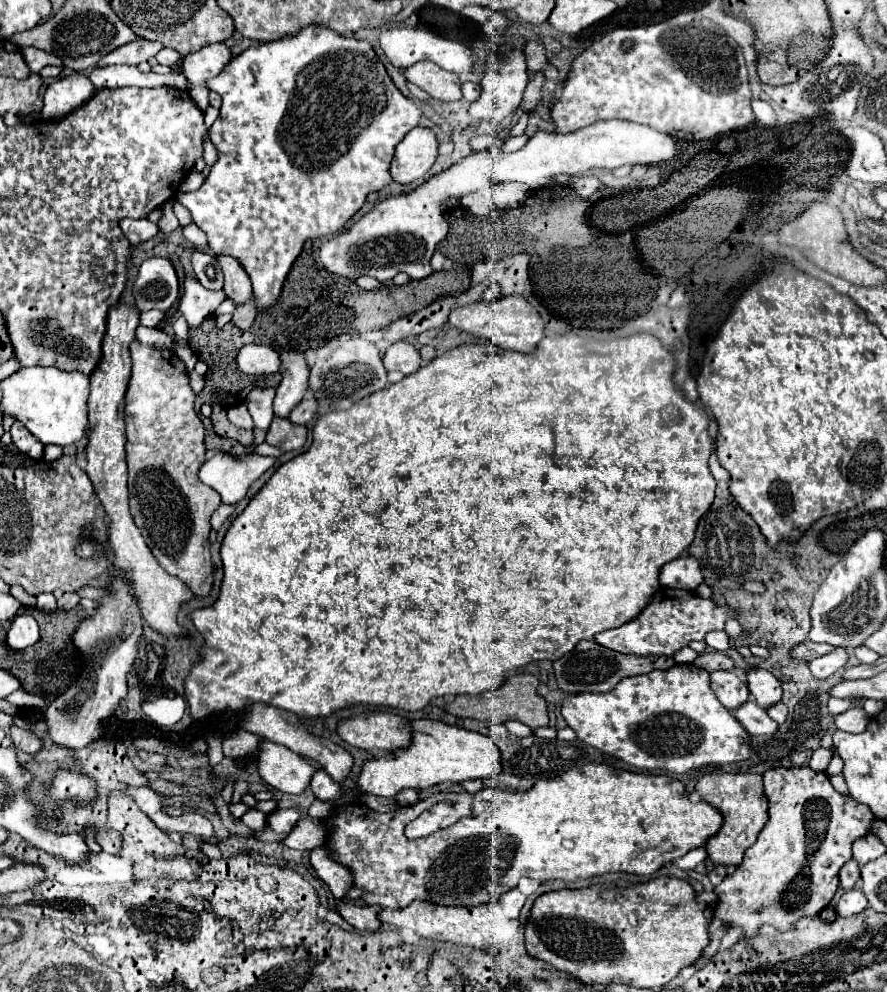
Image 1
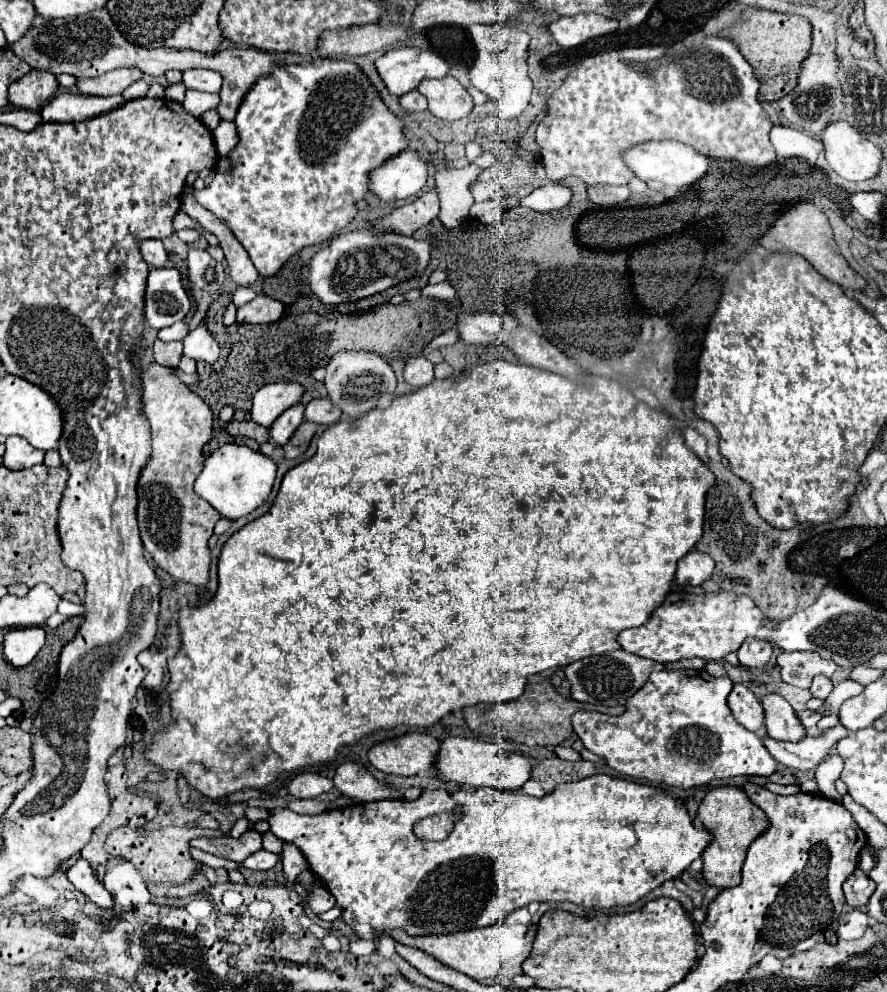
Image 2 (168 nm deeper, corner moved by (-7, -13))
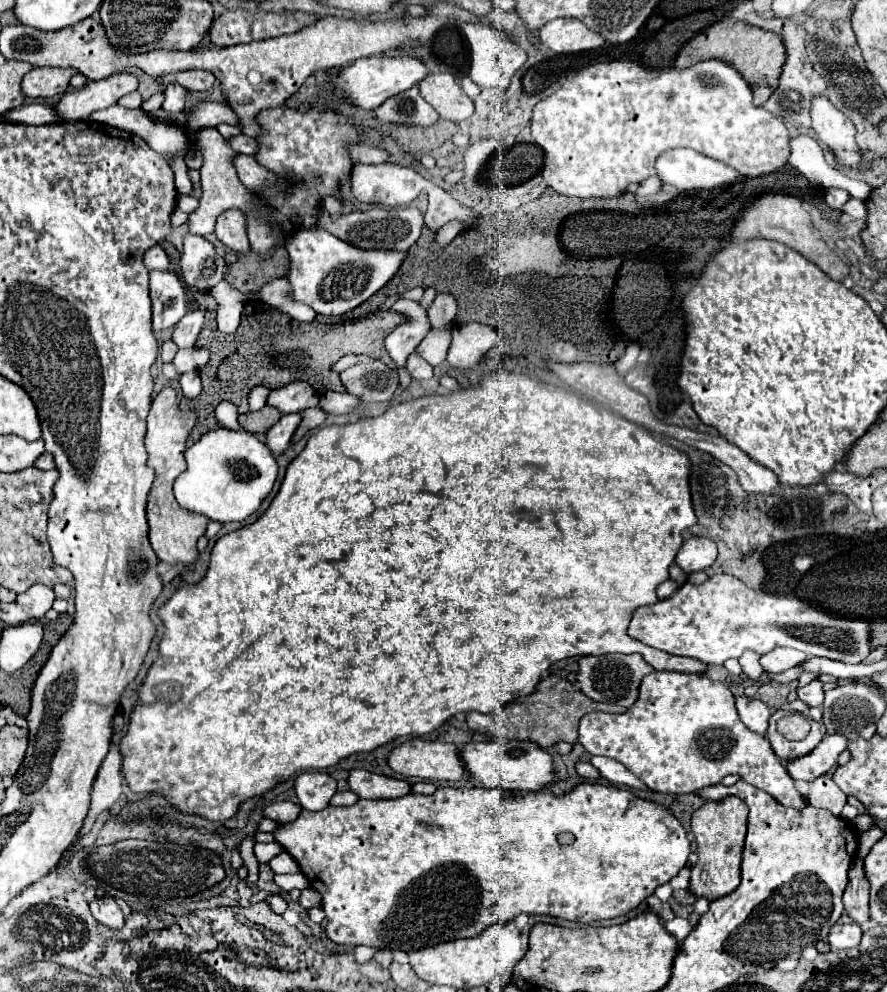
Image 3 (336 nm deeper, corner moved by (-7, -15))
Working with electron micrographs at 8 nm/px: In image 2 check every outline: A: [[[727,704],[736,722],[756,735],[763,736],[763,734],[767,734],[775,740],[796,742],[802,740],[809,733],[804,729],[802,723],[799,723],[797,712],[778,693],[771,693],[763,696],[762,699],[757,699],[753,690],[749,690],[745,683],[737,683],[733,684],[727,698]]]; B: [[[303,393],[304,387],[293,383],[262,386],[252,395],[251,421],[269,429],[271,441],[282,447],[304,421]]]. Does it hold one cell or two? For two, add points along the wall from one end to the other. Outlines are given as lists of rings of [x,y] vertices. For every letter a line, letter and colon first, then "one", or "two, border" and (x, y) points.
A: two, border (761, 699), (763, 716), (765, 733)
B: two, border (300, 401), (297, 400), (290, 405), (271, 424), (269, 429)

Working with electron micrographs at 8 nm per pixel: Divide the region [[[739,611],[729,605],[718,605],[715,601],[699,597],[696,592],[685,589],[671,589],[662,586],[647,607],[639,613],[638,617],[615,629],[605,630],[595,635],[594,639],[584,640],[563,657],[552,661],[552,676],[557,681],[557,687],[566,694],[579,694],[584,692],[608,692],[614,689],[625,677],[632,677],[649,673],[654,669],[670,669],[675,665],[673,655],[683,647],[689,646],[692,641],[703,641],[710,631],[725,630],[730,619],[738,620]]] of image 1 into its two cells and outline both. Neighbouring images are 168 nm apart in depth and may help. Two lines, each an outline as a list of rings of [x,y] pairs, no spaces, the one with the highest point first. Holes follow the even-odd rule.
[[[662,586],[647,607],[639,613],[638,617],[631,619],[627,623],[616,627],[615,629],[605,630],[595,635],[594,640],[603,648],[613,649],[615,652],[632,654],[637,656],[673,656],[683,647],[689,646],[692,641],[703,641],[710,631],[725,630],[725,625],[730,619],[738,620],[739,611],[736,611],[729,605],[718,605],[715,601],[699,597],[696,592],[687,591],[685,589],[671,589]]]
[[[594,639],[584,640],[563,657],[552,661],[552,676],[557,681],[557,687],[566,694],[579,694],[584,692],[608,692],[614,689],[625,677],[632,677],[649,673],[654,669],[670,669],[675,665],[672,656],[637,656],[603,648]]]

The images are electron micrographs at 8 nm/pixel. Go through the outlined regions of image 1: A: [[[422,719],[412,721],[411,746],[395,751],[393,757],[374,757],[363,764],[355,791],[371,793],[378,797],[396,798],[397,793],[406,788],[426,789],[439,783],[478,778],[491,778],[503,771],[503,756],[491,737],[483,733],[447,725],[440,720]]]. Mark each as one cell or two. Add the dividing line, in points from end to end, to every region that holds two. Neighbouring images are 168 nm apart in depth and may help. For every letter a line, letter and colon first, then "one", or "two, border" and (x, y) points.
A: one

